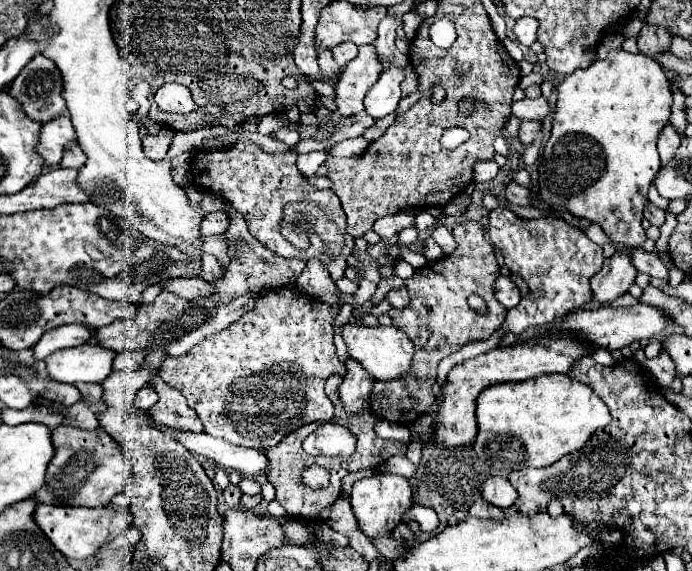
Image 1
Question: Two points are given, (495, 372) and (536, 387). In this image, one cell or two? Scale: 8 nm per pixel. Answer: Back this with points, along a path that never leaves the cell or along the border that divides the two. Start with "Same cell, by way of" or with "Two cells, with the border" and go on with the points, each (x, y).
Two cells, with the border (472, 443), (478, 434), (475, 414), (476, 399), (483, 393), (484, 389), (505, 382), (525, 381), (540, 375), (568, 374)

